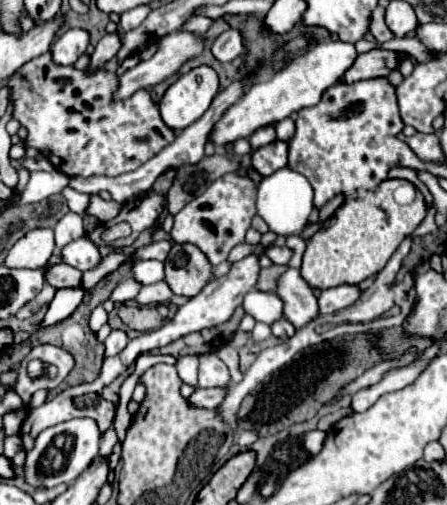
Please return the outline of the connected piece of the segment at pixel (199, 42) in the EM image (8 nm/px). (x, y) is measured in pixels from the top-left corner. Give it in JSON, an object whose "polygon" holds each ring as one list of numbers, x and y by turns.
{"polygon":[[175,32,175,34,167,34,159,40,159,50,155,52,155,56,151,60,139,62,137,66,133,66,131,70,127,70,123,76,119,76,119,84,113,92,113,100,127,100,129,96,133,96,137,90,143,88,153,88,155,84,163,82,165,78,169,78,171,74,175,74,179,70,179,66,183,62,187,62,189,58,199,56,203,50,203,38,199,34,191,34,191,32]]}

